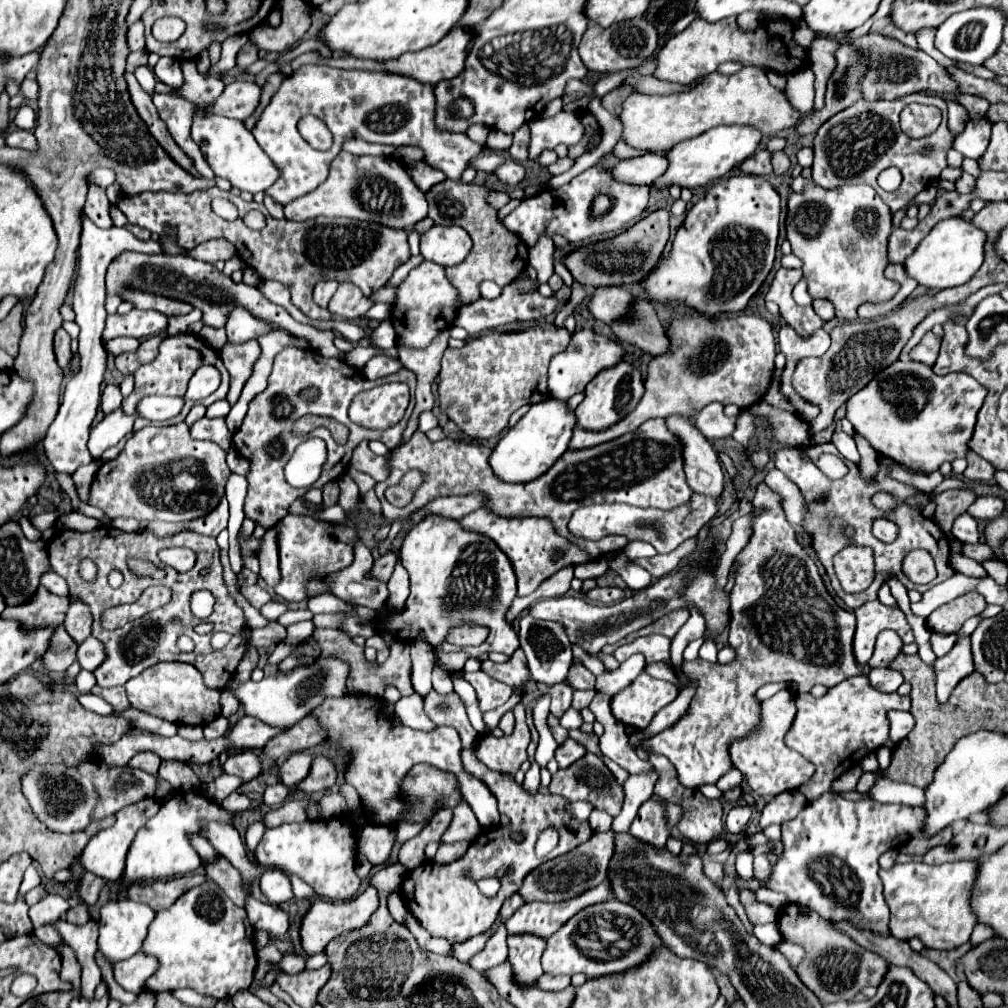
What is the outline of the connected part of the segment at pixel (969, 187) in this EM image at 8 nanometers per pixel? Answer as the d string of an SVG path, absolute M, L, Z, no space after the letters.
M963 174L957 182L955 182L955 188L959 194L967 194L967 192L973 192L975 188L975 178L971 174Z

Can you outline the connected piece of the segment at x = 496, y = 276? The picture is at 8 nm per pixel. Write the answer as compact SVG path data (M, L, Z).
M443 180L429 188L425 196L429 202L429 218L433 218L435 224L459 224L473 238L473 248L467 258L457 266L445 268L447 280L459 292L459 306L467 306L479 298L479 282L493 280L495 284L505 286L513 282L523 272L523 268L527 268L527 246L521 242L519 236L497 222L497 210L493 210L485 202L487 192L481 186Z

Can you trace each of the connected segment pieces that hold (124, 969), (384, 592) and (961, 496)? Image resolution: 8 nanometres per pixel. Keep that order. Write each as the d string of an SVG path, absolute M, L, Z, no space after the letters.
M137 952L129 960L115 964L115 980L129 992L139 994L145 988L145 982L159 970L159 960L145 952Z
M357 542L353 564L331 576L331 592L341 600L375 610L377 620L383 620L389 614L389 608L385 608L389 600L389 590L387 582L365 578L365 572L371 566L373 566L373 556L369 548L363 542Z
M955 488L955 490L947 490L943 494L939 494L935 498L937 510L935 510L935 524L943 530L949 532L953 526L953 520L963 514L969 504L977 498L977 494L969 488Z

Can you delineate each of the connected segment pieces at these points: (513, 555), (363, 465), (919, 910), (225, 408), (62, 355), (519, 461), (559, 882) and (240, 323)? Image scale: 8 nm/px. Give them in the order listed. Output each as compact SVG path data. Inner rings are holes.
M481 508L481 510L471 512L471 516L461 518L461 524L463 524L463 528L471 528L473 532L483 532L483 534L491 536L491 540L495 540L495 544L499 544L499 548L503 548L503 552L507 552L507 556L513 562L515 574L517 574L517 586L519 586L517 596L527 596L527 594L535 592L543 580L547 580L551 574L555 574L561 568L579 566L579 564L587 564L593 560L579 546L575 546L567 538L559 536L547 518L537 518L537 516L503 518L491 510ZM555 550L563 550L563 552L567 552L567 556L563 556L563 560L553 562L551 552L555 552Z
M361 442L355 450L353 450L353 458L349 462L351 468L355 470L361 470L369 476L373 476L377 482L383 482L387 476L389 476L389 470L385 466L385 458L383 456L377 456L369 450L369 444L367 442Z
M959 860L941 866L909 862L881 870L879 876L891 910L891 934L901 940L919 936L927 948L937 950L951 950L965 944L977 926L977 916L971 908L971 890L977 880L977 870L979 862L975 860Z
M213 402L209 406L209 410L207 410L207 416L209 418L217 418L217 416L223 416L225 418L229 414L229 410L231 410L231 406L227 402Z
M63 328L55 332L55 356L57 356L57 362L59 362L61 368L65 368L69 364L69 360L73 358L73 354L71 354L71 338Z
M547 398L529 408L529 412L499 440L491 454L493 472L505 482L531 482L547 472L569 448L575 428L575 412L565 400Z
M611 830L595 832L595 836L587 844L581 844L573 852L563 854L559 858L553 858L549 862L543 862L535 870L531 870L523 878L523 884L517 890L517 894L525 902L533 902L533 900L543 900L543 902L571 900L571 898L591 890L591 888L599 886L605 880L607 868L609 868L609 860L613 856L613 848L615 848L615 834Z
M235 308L235 312L227 320L227 340L229 344L243 344L249 340L257 340L263 334L269 334L275 330L275 326L255 320L249 312L243 312L243 308Z

